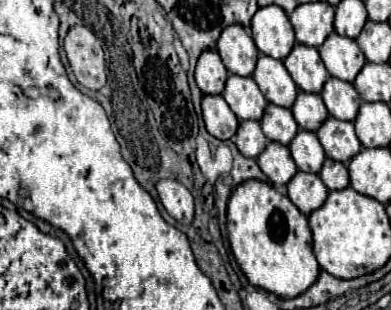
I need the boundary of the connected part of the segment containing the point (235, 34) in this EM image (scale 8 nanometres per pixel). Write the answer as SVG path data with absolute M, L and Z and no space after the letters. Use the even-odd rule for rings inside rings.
M230 24L228 28L224 28L218 38L216 50L228 72L238 76L252 76L260 52L244 26Z

